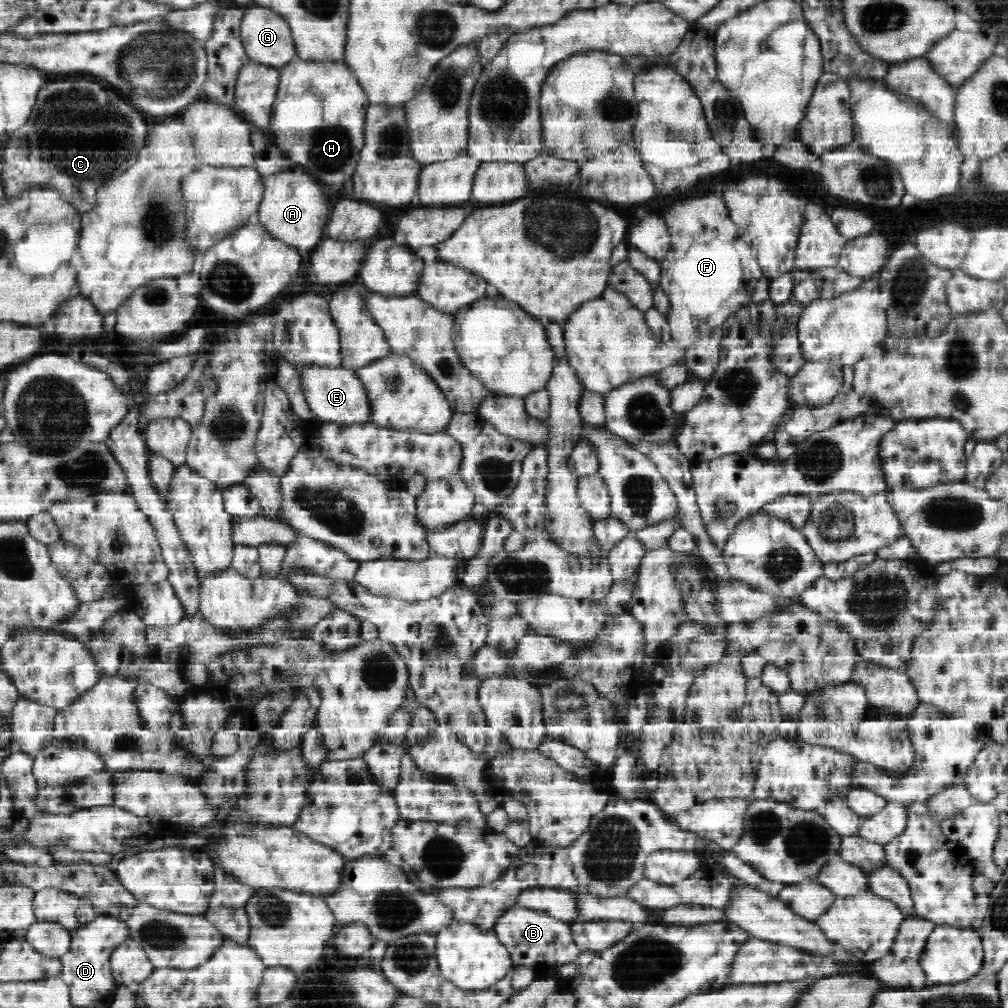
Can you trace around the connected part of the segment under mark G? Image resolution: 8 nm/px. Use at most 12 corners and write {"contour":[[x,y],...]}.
{"contour":[[253,2],[241,22],[251,61],[282,67],[297,58],[288,21]]}

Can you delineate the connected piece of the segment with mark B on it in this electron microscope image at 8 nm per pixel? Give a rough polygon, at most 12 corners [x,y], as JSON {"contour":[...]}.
{"contour":[[514,906],[495,924],[513,964],[540,975],[582,952],[571,923]]}

